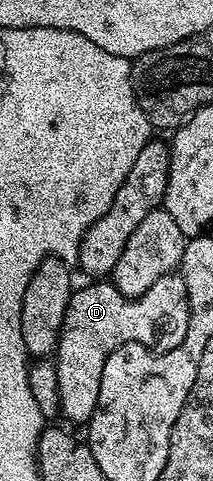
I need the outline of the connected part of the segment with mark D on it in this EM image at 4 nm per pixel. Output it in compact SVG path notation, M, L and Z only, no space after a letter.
M178 271L157 278L157 282L153 282L153 286L149 286L145 294L133 297L118 292L114 283L111 282L87 283L91 284L85 285L84 288L76 287L71 293L57 349L59 410L62 419L72 420L79 426L86 425L97 406L97 394L101 390L101 370L105 366L105 358L109 358L113 350L126 344L144 344L146 348L156 352L168 352L181 346L189 330L189 314L191 313L185 278Z

